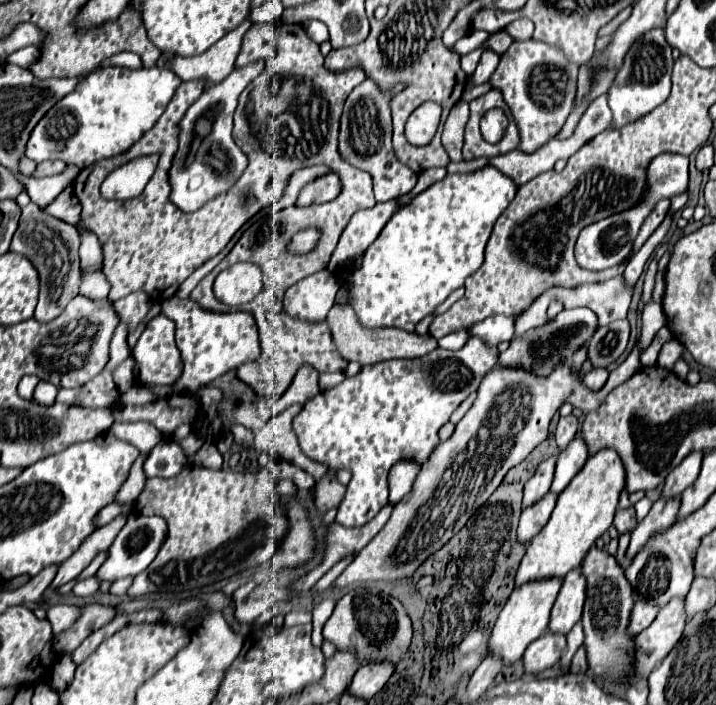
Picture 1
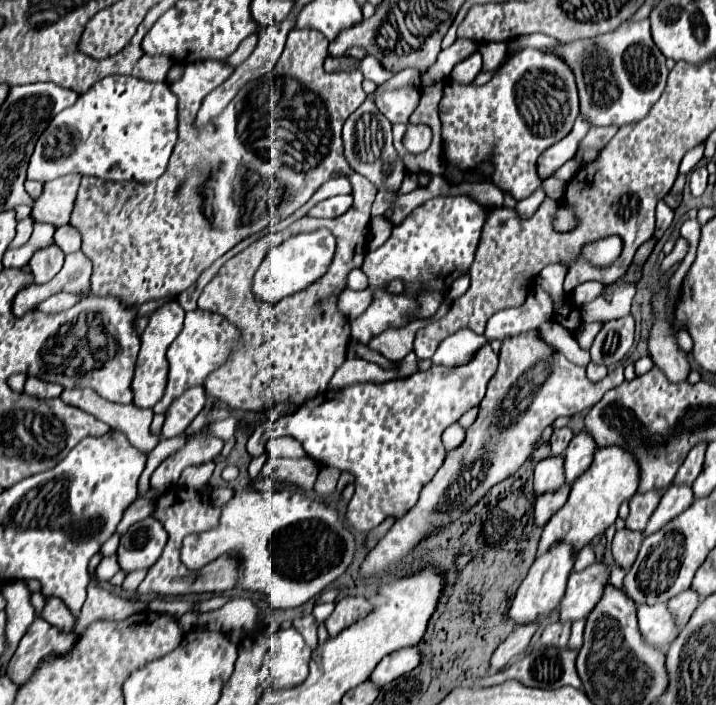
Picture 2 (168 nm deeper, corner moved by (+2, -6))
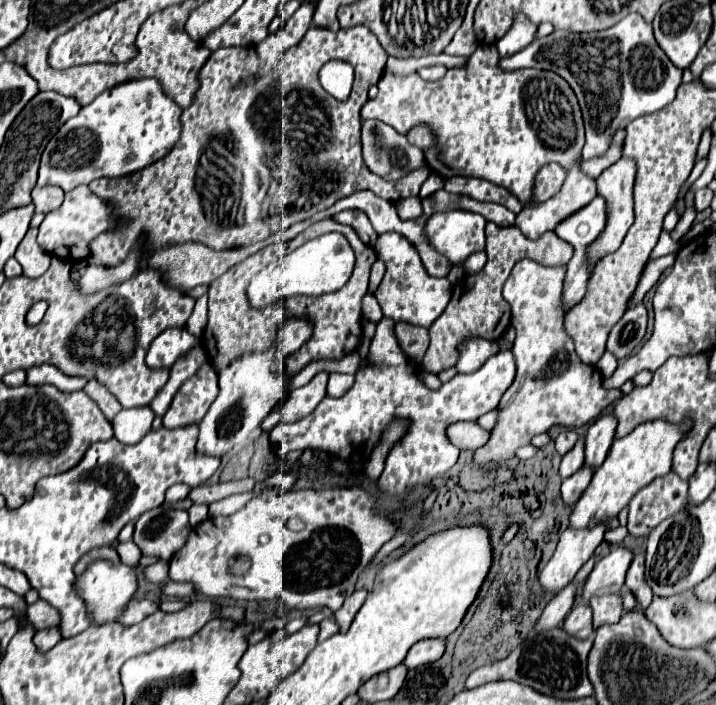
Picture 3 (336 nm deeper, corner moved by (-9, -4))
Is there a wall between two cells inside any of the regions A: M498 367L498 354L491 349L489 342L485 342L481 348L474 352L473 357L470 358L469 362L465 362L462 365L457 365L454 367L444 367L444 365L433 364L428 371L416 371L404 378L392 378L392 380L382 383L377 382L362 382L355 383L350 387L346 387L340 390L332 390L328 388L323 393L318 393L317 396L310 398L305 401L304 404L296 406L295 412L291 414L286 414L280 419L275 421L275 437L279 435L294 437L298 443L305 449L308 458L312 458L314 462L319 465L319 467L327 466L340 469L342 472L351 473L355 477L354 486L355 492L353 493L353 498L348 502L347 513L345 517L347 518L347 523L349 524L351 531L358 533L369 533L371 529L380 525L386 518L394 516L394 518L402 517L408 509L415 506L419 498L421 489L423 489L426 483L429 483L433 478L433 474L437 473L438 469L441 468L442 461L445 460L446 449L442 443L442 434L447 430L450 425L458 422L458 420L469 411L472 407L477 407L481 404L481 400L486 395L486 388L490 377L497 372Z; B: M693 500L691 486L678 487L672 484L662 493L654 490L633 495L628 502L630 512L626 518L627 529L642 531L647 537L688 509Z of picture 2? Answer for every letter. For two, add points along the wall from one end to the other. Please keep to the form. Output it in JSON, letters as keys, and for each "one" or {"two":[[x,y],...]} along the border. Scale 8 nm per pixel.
{"A":"one","B":{"two":[[661,493],[659,501],[647,519],[642,532]]}}

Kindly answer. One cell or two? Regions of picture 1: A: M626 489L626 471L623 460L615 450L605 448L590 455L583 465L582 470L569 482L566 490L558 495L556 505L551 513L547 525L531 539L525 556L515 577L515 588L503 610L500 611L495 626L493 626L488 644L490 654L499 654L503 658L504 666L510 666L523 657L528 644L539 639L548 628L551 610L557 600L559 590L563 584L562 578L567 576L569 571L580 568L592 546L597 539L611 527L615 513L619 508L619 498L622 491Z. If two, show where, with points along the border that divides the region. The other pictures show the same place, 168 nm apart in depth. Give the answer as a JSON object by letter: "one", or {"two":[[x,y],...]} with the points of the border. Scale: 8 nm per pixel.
{"A":{"two":[[561,578],[559,576],[551,576],[549,578],[530,580],[515,586]]}}

